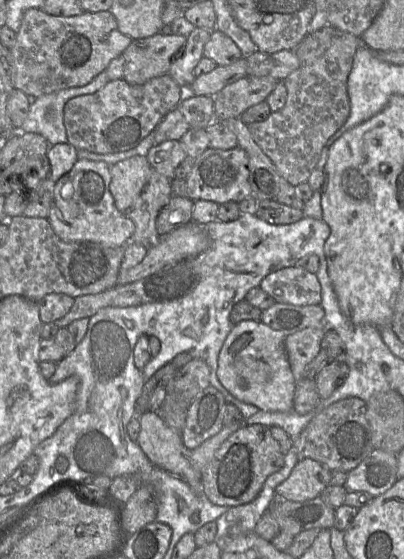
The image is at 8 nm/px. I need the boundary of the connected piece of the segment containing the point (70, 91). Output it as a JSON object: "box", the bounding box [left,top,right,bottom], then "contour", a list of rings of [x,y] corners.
{"box":[20,69,108,146],"contour":[[[105,69],[87,85],[63,89],[38,98],[31,96],[36,101],[30,106],[20,132],[42,135],[50,146],[67,143],[64,125],[65,104],[72,98],[97,92],[108,82]]]}

